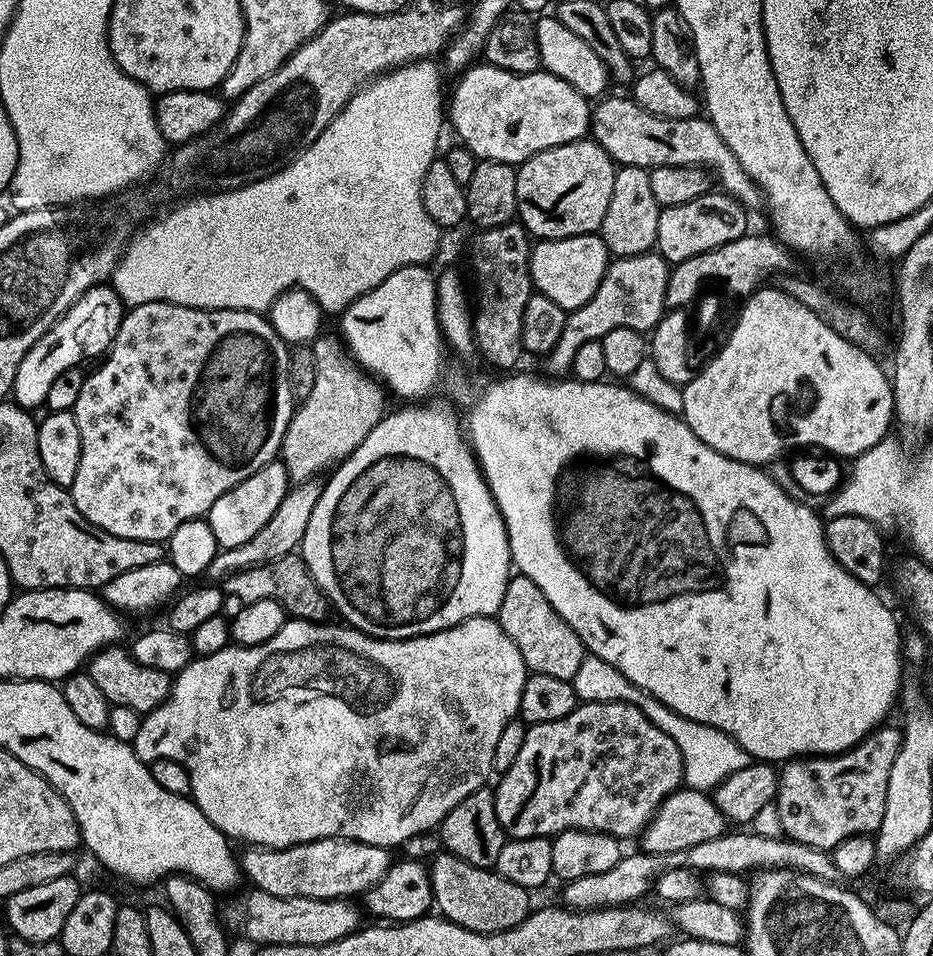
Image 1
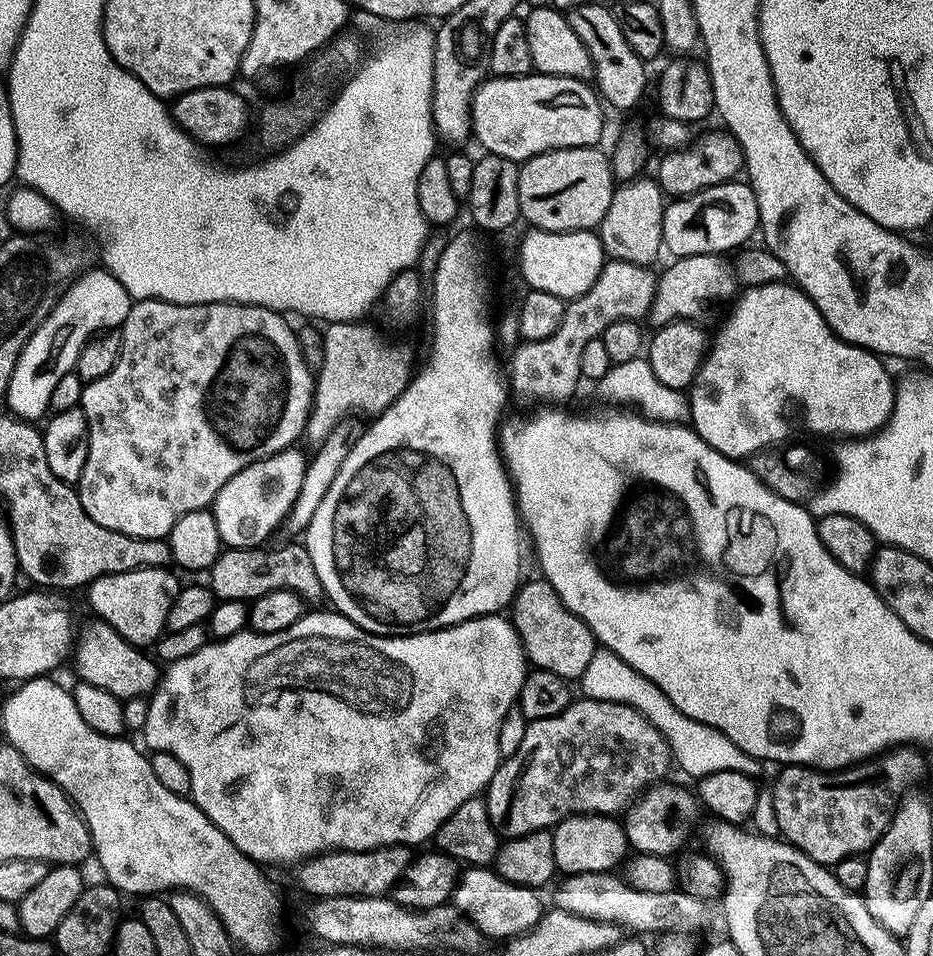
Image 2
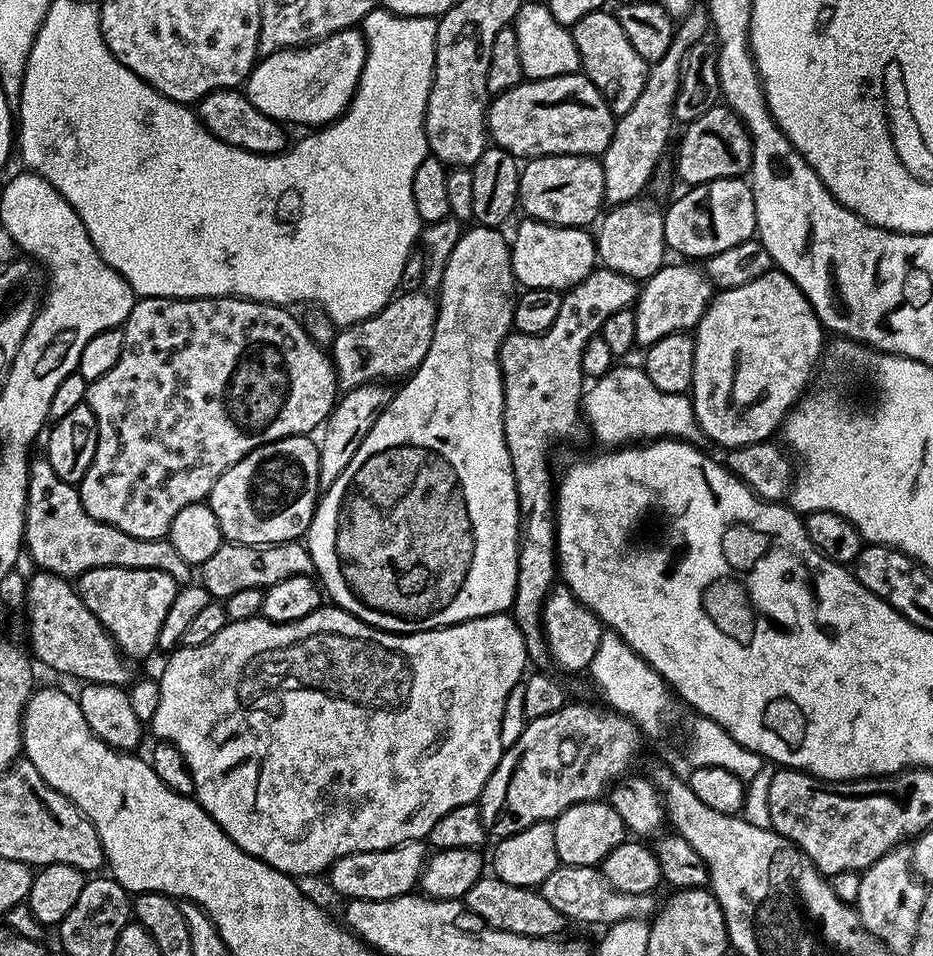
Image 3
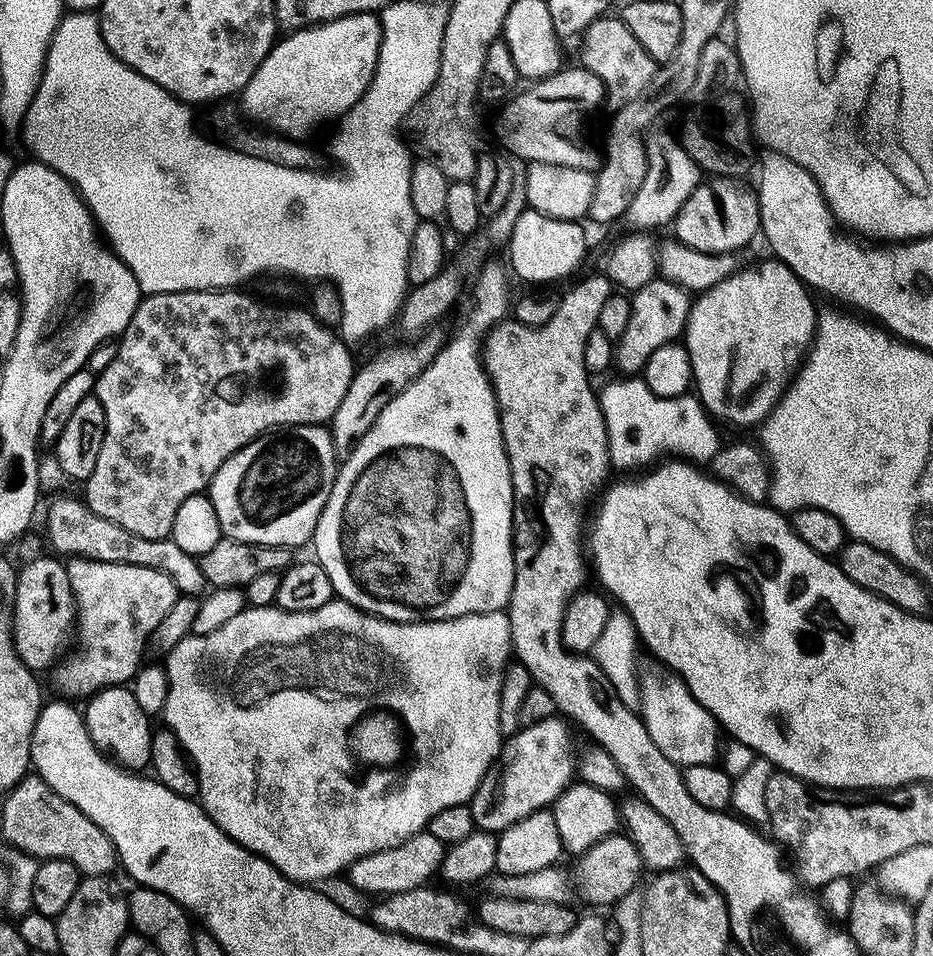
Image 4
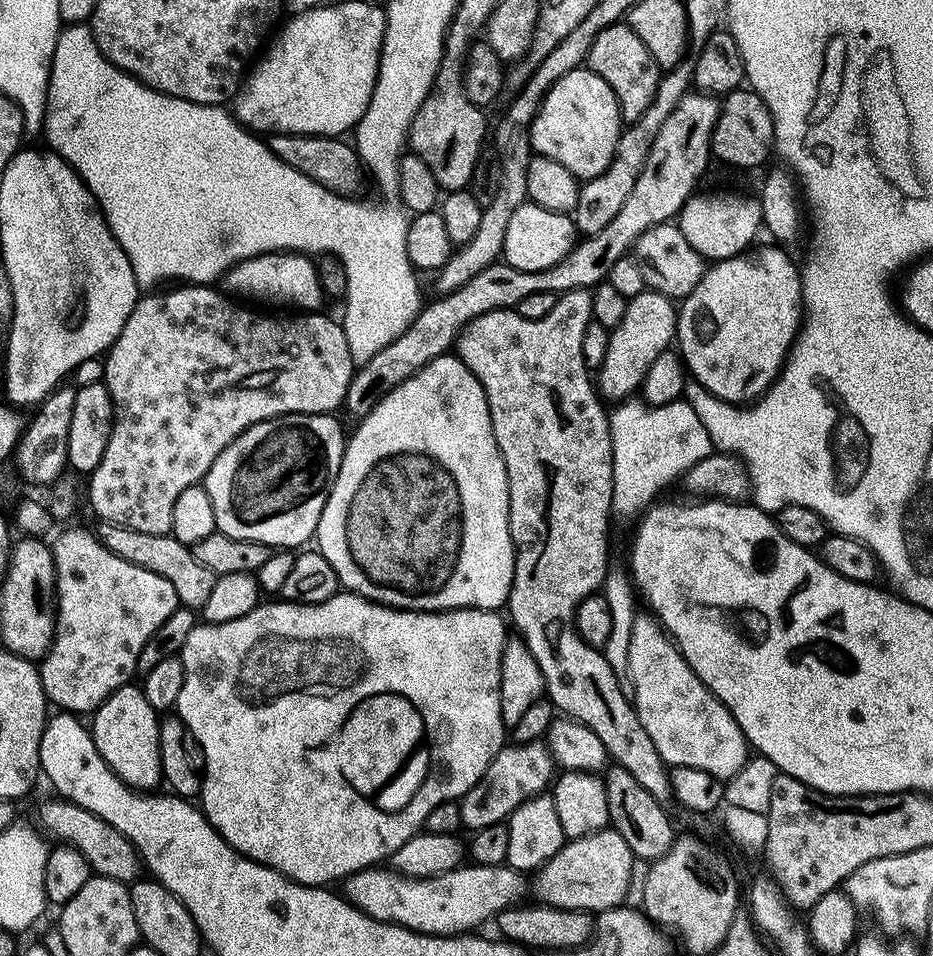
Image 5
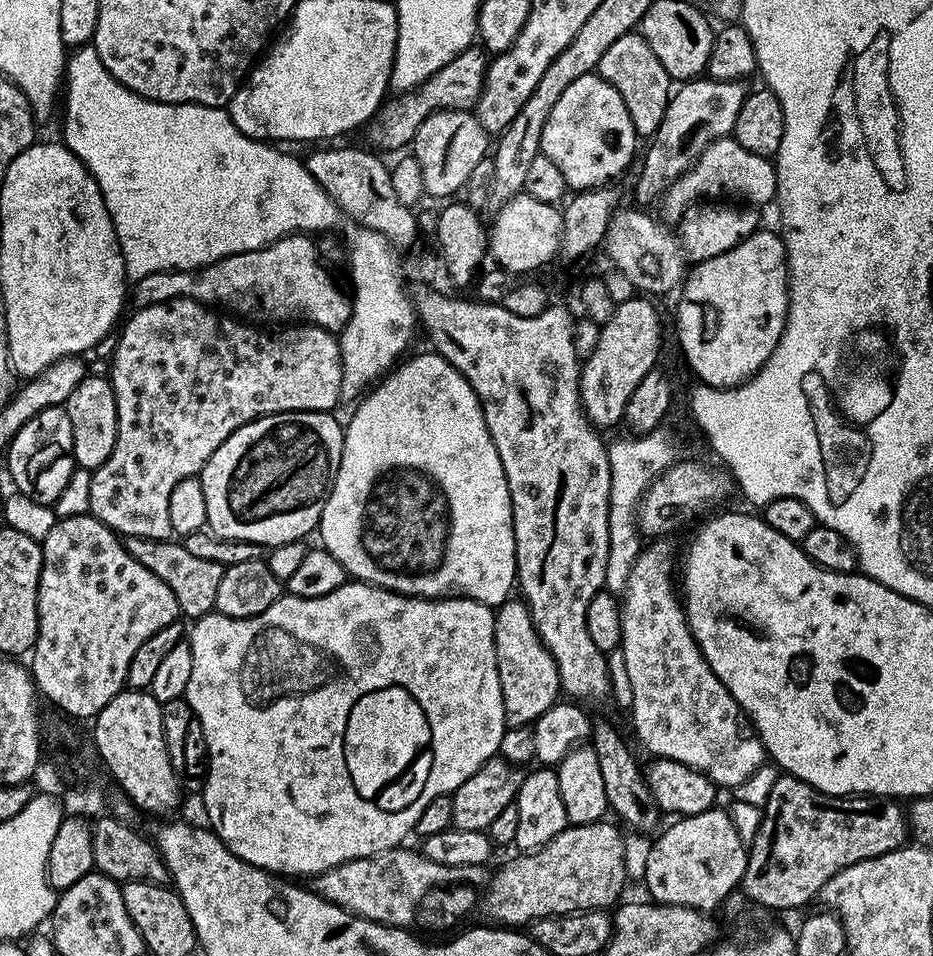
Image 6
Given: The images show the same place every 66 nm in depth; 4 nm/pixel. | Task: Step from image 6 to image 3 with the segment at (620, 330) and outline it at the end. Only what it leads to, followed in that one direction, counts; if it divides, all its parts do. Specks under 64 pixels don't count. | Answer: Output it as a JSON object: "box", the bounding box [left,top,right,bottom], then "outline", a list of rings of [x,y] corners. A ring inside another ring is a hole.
{"box":[634,263,714,346],"outline":[[[665,263],[650,279],[643,281],[634,305],[634,323],[637,330],[636,343],[649,346],[667,335],[691,333],[708,309],[714,295],[714,285],[703,271],[691,268],[691,263]]]}

